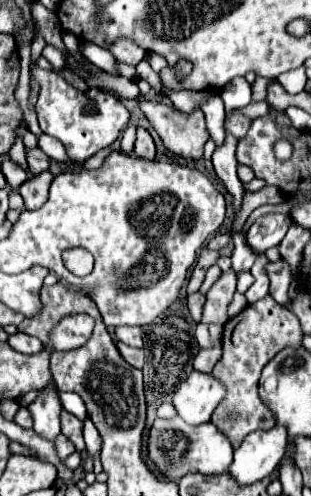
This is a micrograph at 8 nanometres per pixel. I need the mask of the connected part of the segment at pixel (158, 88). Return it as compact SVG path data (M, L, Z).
M142 60L138 66L136 66L136 72L138 72L138 76L140 78L144 78L150 86L152 86L152 90L156 92L156 94L160 94L160 96L164 96L164 90L162 90L162 82L160 82L160 76L150 68L150 64L146 62L146 60Z

